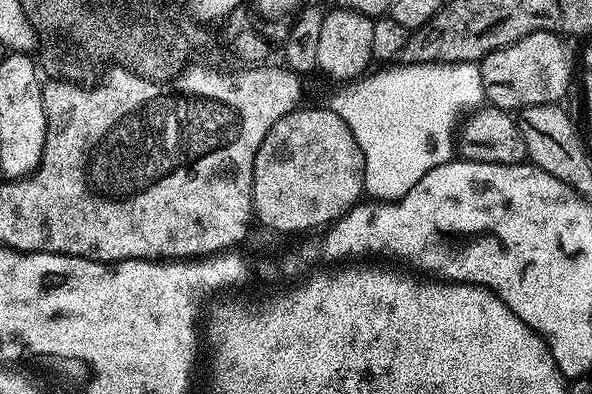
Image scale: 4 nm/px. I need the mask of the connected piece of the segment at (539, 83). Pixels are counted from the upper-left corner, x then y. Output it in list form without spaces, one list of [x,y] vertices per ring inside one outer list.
[[[539,31],[493,51],[480,60],[485,98],[494,107],[510,113],[523,107],[562,102],[573,79],[573,59],[565,48],[566,40],[556,31]]]

